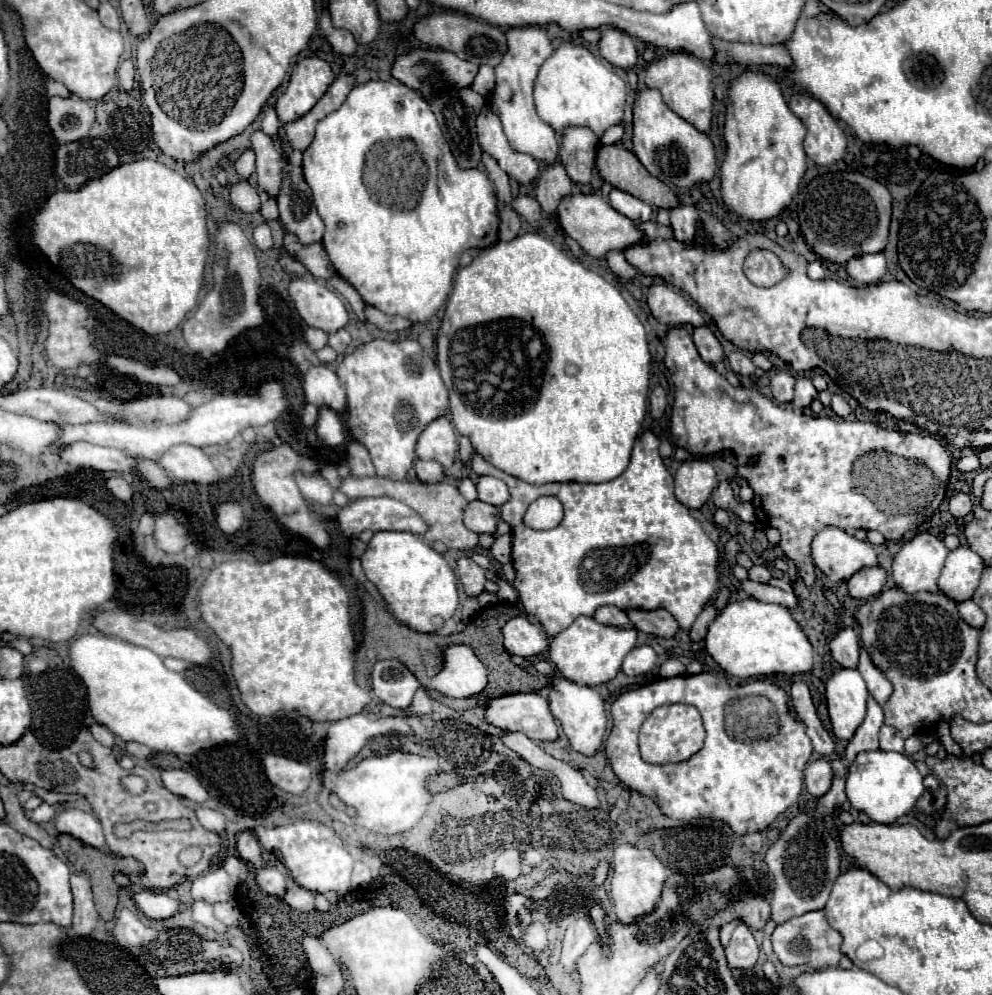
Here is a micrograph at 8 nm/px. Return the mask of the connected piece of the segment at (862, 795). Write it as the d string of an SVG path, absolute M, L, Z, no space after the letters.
M869 750L861 752L849 766L845 790L853 808L865 812L873 822L893 824L905 816L923 794L923 776L907 754Z

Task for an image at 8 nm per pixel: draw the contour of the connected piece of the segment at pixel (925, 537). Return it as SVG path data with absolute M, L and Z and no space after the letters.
M919 534L909 540L893 560L893 580L905 590L905 594L915 594L921 590L937 592L937 578L941 574L943 562L949 550L943 540L933 534Z

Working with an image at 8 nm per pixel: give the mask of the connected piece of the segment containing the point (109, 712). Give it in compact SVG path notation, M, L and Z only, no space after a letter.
M103 634L75 636L69 642L69 658L71 658L71 670L83 680L83 684L87 688L87 704L89 704L91 716L95 718L95 722L107 726L113 734L117 734L125 742L131 742L131 740L141 742L155 752L195 754L201 748L211 748L215 744L239 740L235 718L229 712L232 707L230 694L229 702L227 702L229 706L223 706L219 700L213 700L213 696L209 696L207 692L197 690L195 682L191 684L187 680L185 672L197 664L187 662L187 668L183 672L173 672L173 670L165 668L165 662L163 662L163 658L173 658L173 656L157 656L147 648L129 644L129 642L113 638L113 636L103 636Z

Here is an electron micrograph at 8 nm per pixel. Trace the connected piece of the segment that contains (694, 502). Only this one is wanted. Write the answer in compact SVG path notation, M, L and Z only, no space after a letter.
M705 460L683 462L675 472L675 498L687 508L701 508L717 486L717 474Z

